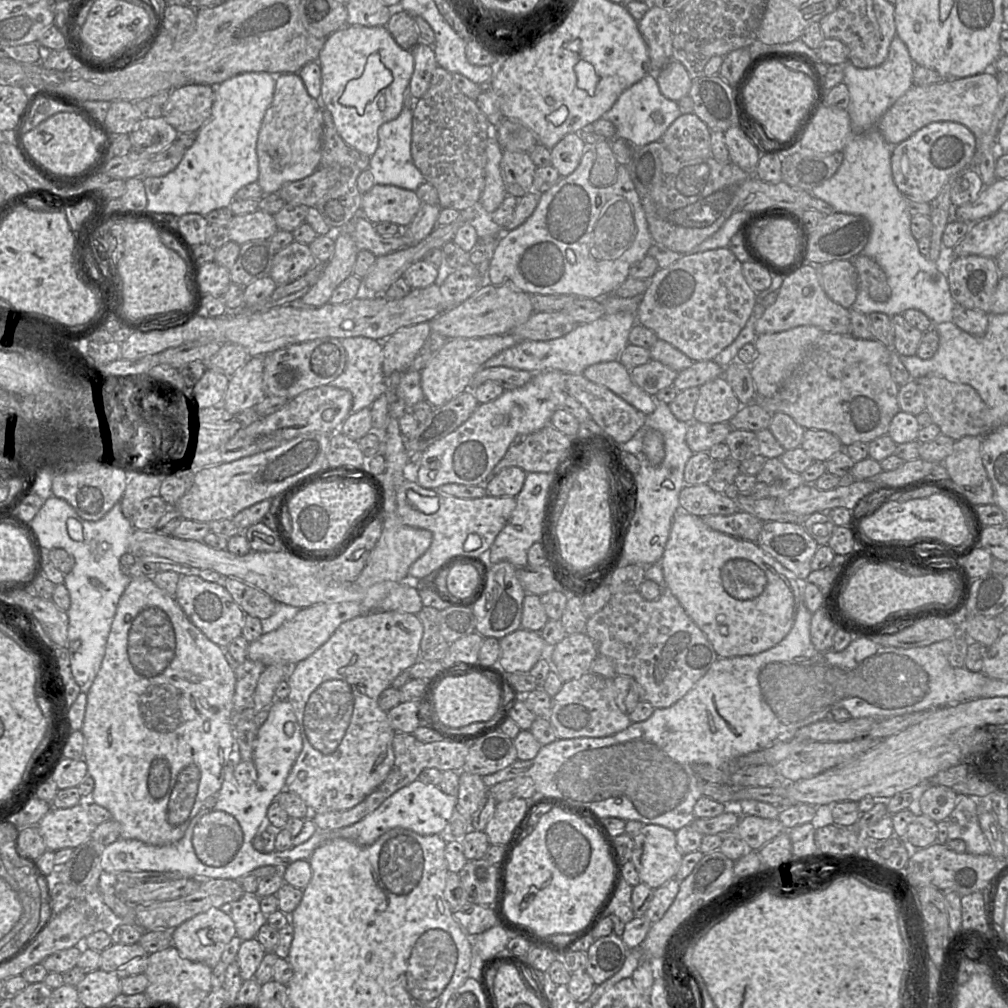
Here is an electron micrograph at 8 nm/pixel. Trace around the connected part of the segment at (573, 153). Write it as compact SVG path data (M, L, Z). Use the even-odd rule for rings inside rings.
M578 133L565 135L552 149L550 149L551 166L559 173L560 177L570 175L579 165L585 152L585 143Z

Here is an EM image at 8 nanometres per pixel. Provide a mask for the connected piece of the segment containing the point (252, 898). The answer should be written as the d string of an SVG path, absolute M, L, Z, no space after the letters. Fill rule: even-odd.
M244 892L239 900L231 902L231 919L236 936L242 941L255 938L259 929L267 923L267 916L260 909L260 899L256 894Z

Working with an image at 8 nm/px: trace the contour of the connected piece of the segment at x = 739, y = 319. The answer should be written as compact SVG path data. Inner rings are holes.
M727 247L682 255L669 267L658 269L648 281L638 306L637 322L694 362L714 360L738 337L757 302L757 293L746 282L742 264Z

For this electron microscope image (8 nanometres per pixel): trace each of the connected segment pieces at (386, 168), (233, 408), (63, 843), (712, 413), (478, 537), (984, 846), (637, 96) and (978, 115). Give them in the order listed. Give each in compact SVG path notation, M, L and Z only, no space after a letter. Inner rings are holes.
M403 108L397 118L379 127L378 147L370 157L368 168L373 174L375 184L394 185L416 191L426 181L411 156L412 118L412 109Z
M249 357L232 376L223 398L223 407L231 414L253 409L264 397L264 357Z
M86 802L70 808L51 808L37 824L47 850L76 848L91 839L96 828Z
M720 376L699 387L694 421L707 424L729 422L741 406L724 376Z
M405 480L398 488L396 497L397 514L401 522L409 527L428 530L432 533L432 542L427 551L409 568L408 580L419 580L430 575L443 563L457 555L482 555L489 550L495 538L507 524L516 507L516 497L493 497L466 499L443 494L437 489L426 489L416 482Z
M990 794L984 797L957 795L957 804L948 821L948 840L961 839L967 846L967 853L973 855L990 854L989 844L977 817L977 805L982 803L987 811L992 811Z
M648 73L642 79L624 90L604 117L616 128L615 137L624 139L635 147L642 147L651 142L660 141L667 128L681 115L677 101L666 98L660 91L657 73ZM654 115L663 116L661 123L654 121Z
M990 69L974 76L946 79L941 83L927 86L919 86L914 84L880 118L880 120L877 122L877 129L880 131L887 143L890 145L898 145L921 128L933 122L956 122L967 127L976 138L976 151L972 158L970 167L974 167L978 171L984 187L986 187L992 185L996 180L995 163L997 159L1000 157L1000 155L1007 154L999 152L997 136L989 134L989 128L991 126L998 103L998 80L996 73Z

